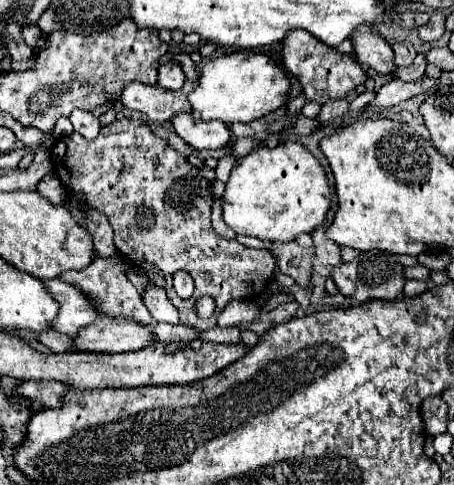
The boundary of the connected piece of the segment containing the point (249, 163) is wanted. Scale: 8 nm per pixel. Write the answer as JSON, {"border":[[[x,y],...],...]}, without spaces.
{"border":[[[298,142],[276,148],[252,148],[232,168],[222,196],[222,218],[236,234],[270,242],[288,242],[298,234],[310,234],[330,208],[330,188],[320,162]]]}

